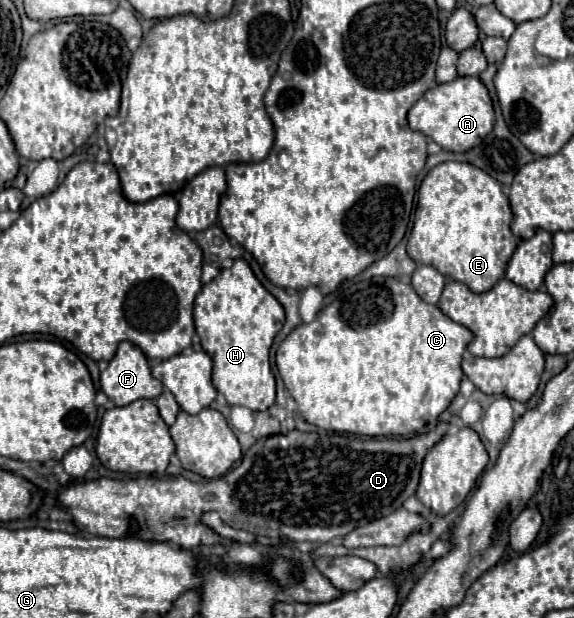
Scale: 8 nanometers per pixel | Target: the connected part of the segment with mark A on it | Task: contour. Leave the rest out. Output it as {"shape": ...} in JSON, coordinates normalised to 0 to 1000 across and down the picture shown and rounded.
{"shape":[[[833,123],[794,126],[791,133],[763,136],[711,178],[711,204],[742,217],[780,246],[812,246],[833,236],[857,214],[861,175],[854,152]]]}

